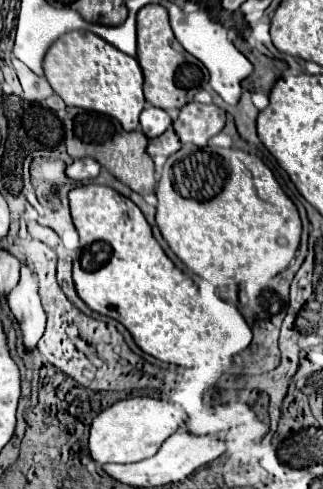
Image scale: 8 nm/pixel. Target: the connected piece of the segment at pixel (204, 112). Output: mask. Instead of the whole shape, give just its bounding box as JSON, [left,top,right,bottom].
[173,101,225,147]

